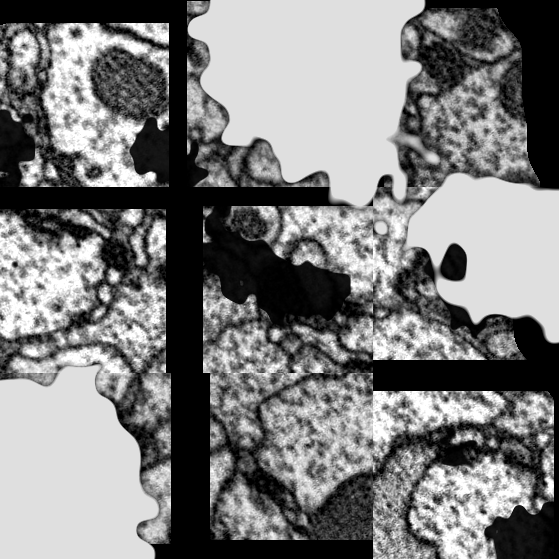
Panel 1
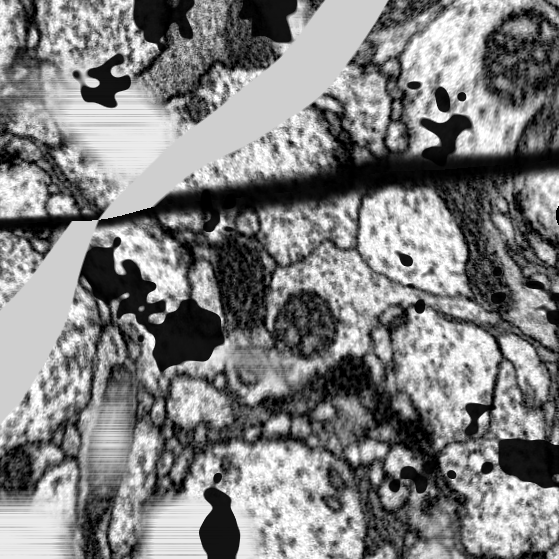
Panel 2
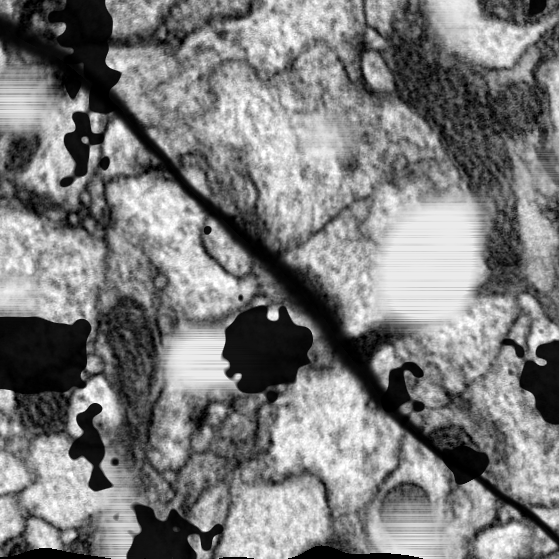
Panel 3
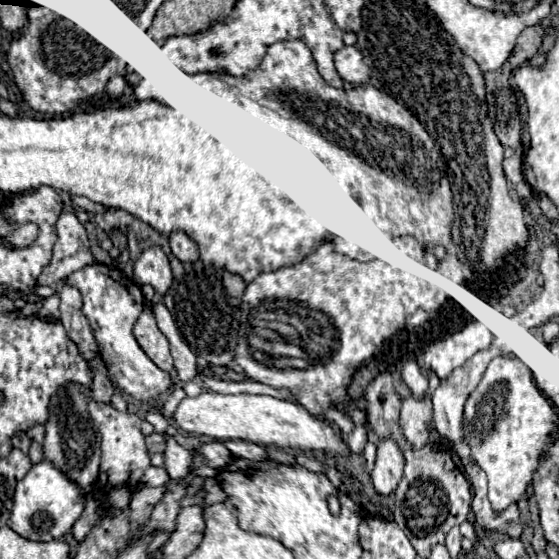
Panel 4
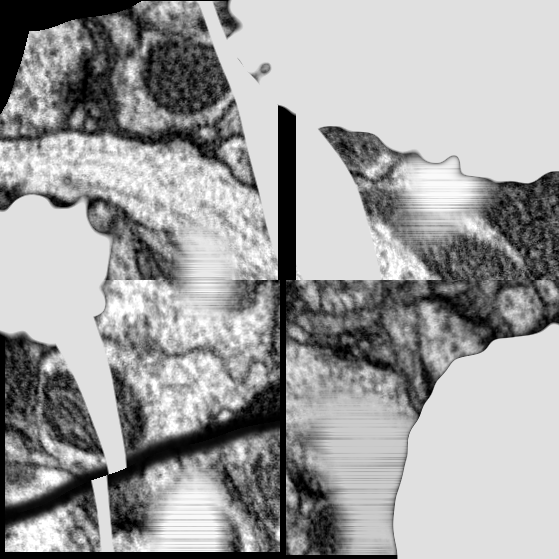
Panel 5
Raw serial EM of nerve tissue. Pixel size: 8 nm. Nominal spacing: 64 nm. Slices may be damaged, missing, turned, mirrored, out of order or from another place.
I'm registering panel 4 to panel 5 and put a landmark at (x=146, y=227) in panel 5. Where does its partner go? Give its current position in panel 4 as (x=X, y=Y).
(x=90, y=198)

